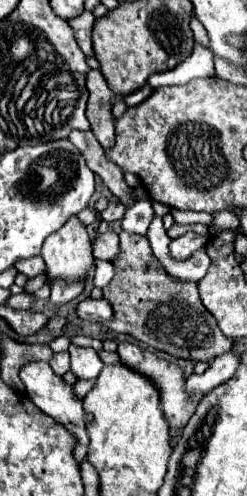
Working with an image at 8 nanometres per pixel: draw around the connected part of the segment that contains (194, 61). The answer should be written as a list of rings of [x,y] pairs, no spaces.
[[[195,44],[193,54],[181,62],[181,66],[175,66],[173,70],[161,72],[161,74],[153,74],[149,78],[149,86],[151,88],[159,88],[159,86],[173,86],[173,84],[185,84],[193,78],[201,78],[201,76],[213,76],[215,68],[213,68],[213,54],[209,48]]]

